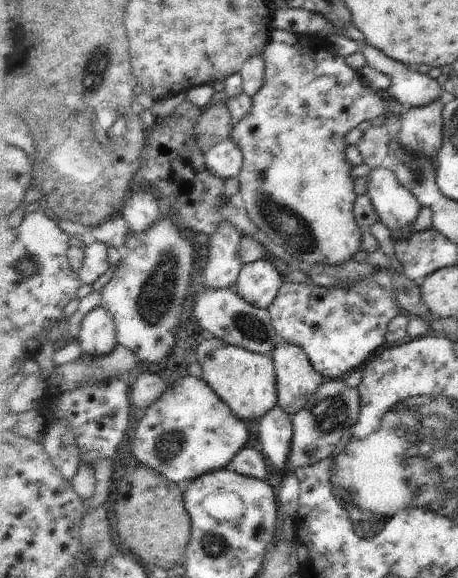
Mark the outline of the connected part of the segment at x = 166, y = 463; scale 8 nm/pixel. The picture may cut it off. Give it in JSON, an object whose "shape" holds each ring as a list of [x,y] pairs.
{"shape":[[[187,376],[187,378],[177,380],[174,384],[171,384],[166,393],[147,410],[136,432],[134,455],[137,458],[137,465],[147,465],[155,469],[159,474],[166,476],[169,480],[176,483],[179,482],[179,484],[185,482],[185,480],[189,480],[192,483],[194,480],[200,479],[204,474],[227,468],[233,462],[233,459],[249,444],[249,438],[251,438],[251,430],[249,430],[247,422],[236,415],[236,412],[229,406],[229,403],[225,402],[220,397],[220,394],[217,394],[217,391],[209,384],[209,381],[205,378],[197,378],[197,376]]]}

